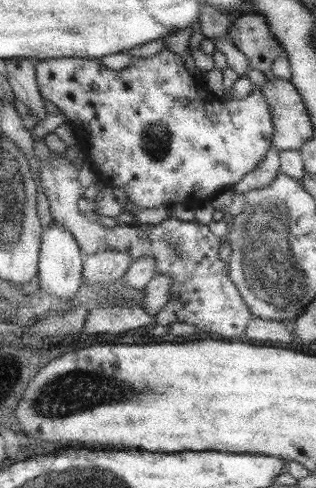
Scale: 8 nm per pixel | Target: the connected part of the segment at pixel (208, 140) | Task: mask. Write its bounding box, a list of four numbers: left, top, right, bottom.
[37,48,276,209]

